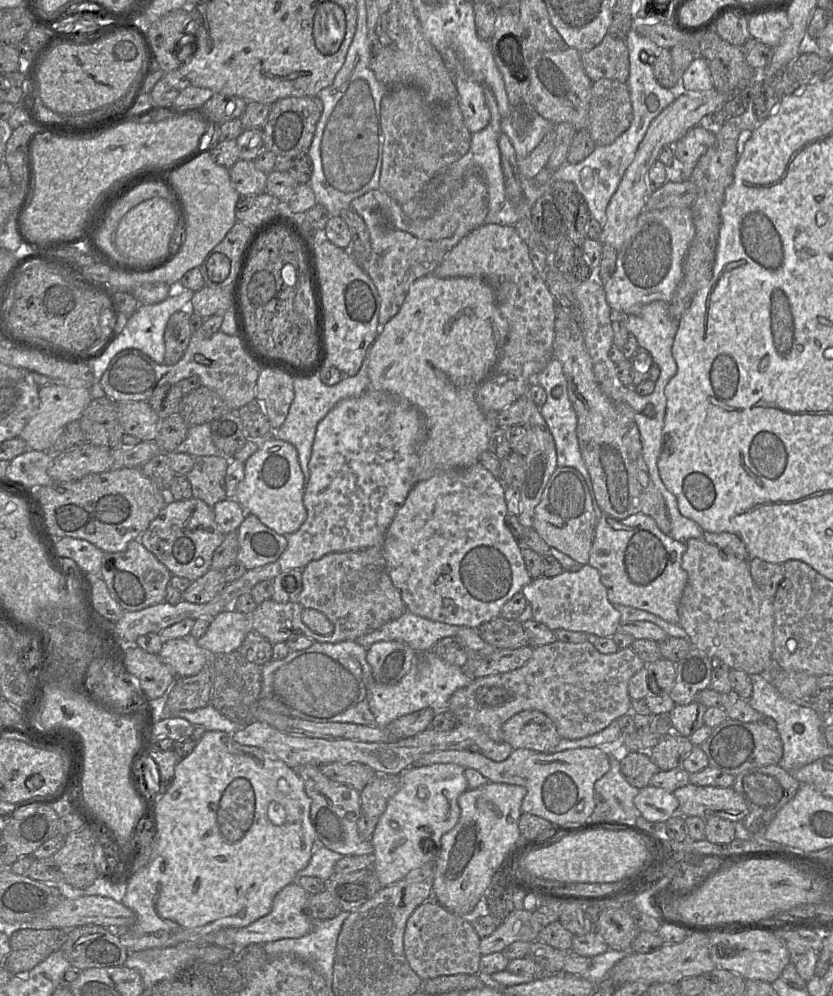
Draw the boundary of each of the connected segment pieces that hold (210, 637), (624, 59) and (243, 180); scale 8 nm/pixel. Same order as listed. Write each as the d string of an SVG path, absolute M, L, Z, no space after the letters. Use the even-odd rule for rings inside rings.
M233 609L218 614L209 622L205 634L196 640L201 648L212 654L238 651L247 634L253 631L251 614L244 614Z
M606 34L597 46L581 53L581 62L592 81L603 78L628 81L629 53L625 39Z
M238 160L230 169L230 178L240 196L266 192L268 175L258 170L254 161Z

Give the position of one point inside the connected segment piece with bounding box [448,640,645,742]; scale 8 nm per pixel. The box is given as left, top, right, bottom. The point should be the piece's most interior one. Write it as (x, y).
(581, 690)

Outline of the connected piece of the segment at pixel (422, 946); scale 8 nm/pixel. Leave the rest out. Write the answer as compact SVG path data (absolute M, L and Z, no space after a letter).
M427 900L409 917L404 932L404 952L413 971L423 980L445 975L478 974L481 938L465 917L456 915L436 900Z

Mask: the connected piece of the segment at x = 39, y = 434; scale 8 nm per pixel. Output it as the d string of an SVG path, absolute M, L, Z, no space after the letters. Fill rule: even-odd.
M44 385L39 388L39 406L30 417L19 437L28 445L28 450L52 452L56 436L68 423L79 421L93 399L93 394L86 387L66 387L63 385Z

